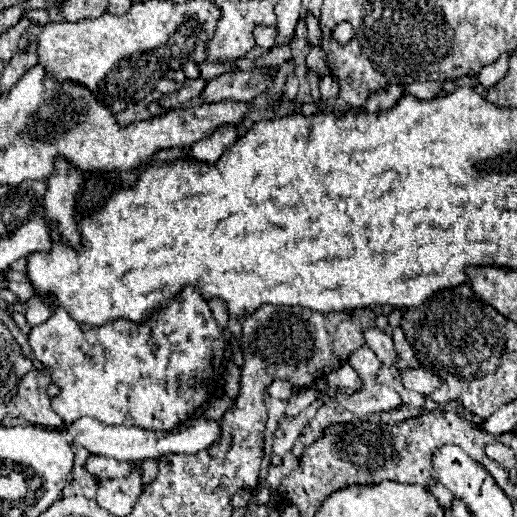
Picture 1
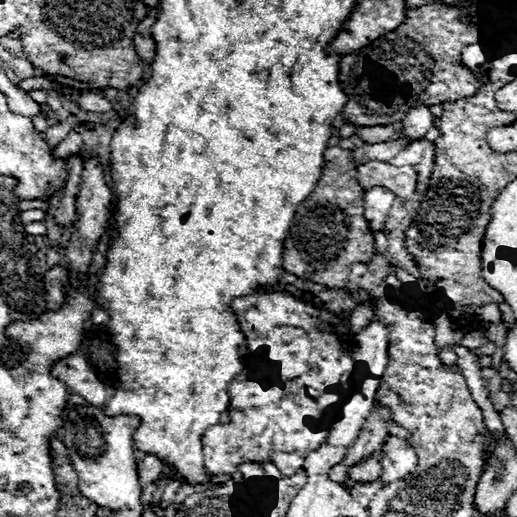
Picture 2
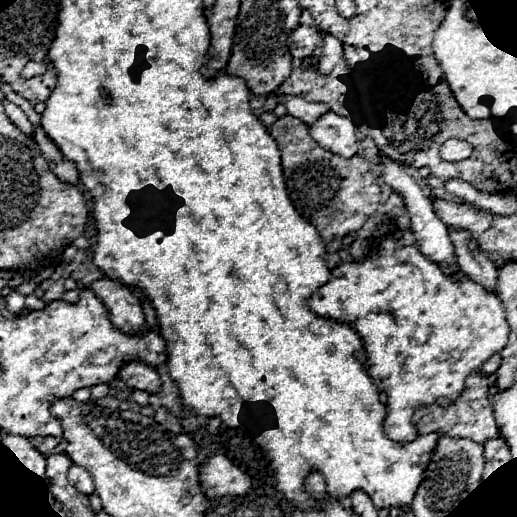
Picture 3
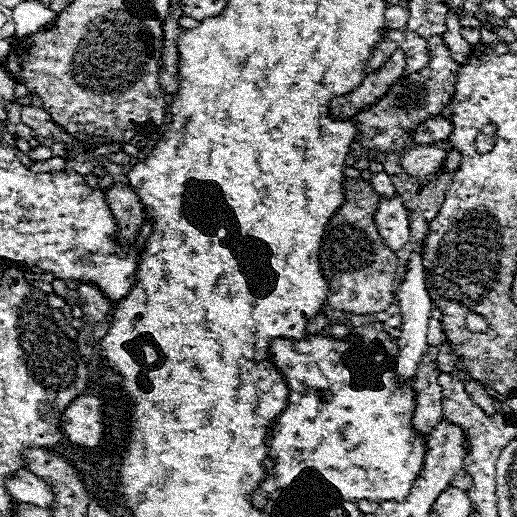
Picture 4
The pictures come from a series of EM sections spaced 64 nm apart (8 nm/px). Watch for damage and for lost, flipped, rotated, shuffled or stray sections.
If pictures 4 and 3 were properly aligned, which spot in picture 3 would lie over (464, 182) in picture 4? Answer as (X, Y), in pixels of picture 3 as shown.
(357, 54)

